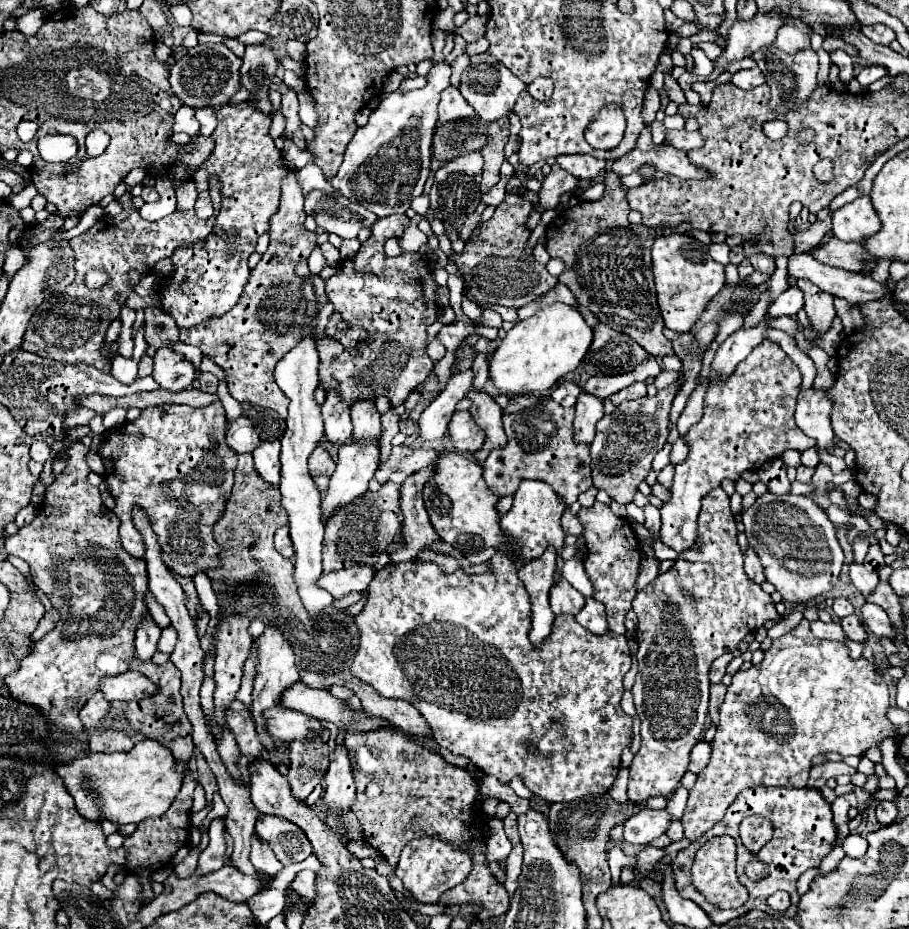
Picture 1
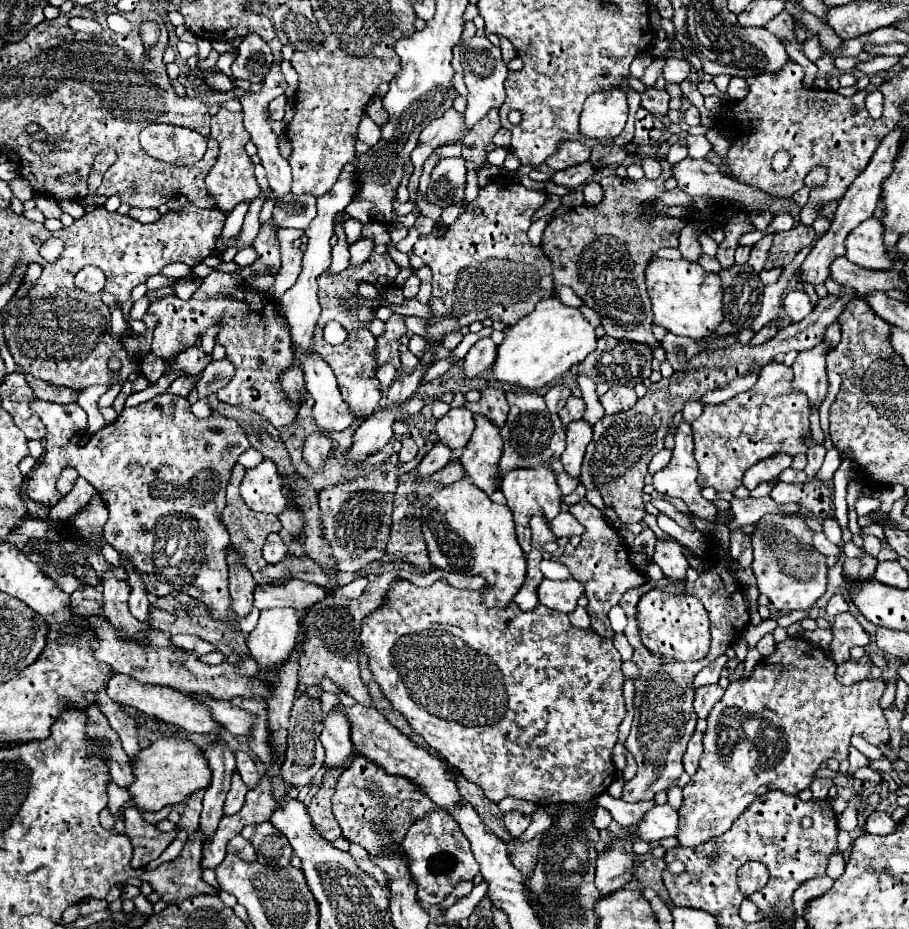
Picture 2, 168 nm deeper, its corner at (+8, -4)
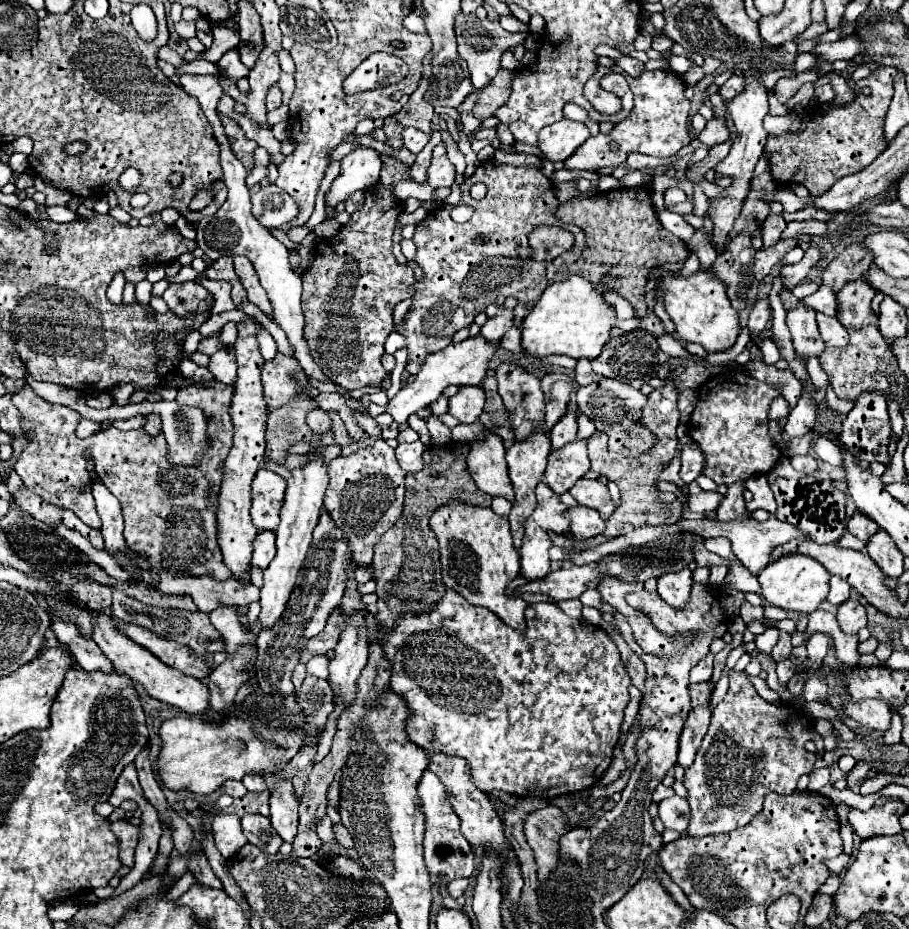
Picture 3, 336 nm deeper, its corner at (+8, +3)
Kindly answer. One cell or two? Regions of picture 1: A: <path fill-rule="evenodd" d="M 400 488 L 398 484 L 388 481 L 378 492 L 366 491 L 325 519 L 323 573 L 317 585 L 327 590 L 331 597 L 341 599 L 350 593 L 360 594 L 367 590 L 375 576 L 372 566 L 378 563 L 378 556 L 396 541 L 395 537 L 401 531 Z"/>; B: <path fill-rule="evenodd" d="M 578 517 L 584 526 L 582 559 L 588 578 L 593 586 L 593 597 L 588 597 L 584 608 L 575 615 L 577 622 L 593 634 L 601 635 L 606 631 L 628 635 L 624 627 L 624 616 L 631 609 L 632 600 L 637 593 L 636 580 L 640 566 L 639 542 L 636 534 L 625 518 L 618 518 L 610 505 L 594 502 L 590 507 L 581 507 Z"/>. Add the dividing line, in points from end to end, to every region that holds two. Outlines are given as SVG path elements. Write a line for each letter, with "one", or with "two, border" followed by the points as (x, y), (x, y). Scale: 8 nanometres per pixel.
A: two, border (371, 567), (365, 564), (354, 564), (323, 573)
B: two, border (593, 597), (604, 607), (607, 628), (609, 630)

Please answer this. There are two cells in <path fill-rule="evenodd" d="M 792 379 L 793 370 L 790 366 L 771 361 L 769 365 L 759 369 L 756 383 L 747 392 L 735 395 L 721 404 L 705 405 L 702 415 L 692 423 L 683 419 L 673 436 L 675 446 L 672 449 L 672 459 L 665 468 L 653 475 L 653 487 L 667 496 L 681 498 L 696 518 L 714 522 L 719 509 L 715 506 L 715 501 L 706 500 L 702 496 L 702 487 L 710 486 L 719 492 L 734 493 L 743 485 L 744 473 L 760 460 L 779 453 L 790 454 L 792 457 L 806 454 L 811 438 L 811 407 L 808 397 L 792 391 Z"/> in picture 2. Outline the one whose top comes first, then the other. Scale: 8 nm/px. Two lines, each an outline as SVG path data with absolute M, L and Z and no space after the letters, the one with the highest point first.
M771 361L759 369L758 379L750 390L727 402L705 405L702 415L691 423L698 485L734 493L743 485L744 473L760 460L779 453L792 457L806 454L811 438L811 407L808 397L792 391L792 379L790 366Z
M683 419L678 424L673 437L675 446L672 449L672 459L670 459L669 464L665 468L658 470L653 475L653 487L658 492L665 493L667 496L681 498L696 518L714 522L718 517L719 509L715 506L715 501L706 500L702 496L702 487L698 485L697 476L699 473L697 462L693 455L694 446L691 423Z

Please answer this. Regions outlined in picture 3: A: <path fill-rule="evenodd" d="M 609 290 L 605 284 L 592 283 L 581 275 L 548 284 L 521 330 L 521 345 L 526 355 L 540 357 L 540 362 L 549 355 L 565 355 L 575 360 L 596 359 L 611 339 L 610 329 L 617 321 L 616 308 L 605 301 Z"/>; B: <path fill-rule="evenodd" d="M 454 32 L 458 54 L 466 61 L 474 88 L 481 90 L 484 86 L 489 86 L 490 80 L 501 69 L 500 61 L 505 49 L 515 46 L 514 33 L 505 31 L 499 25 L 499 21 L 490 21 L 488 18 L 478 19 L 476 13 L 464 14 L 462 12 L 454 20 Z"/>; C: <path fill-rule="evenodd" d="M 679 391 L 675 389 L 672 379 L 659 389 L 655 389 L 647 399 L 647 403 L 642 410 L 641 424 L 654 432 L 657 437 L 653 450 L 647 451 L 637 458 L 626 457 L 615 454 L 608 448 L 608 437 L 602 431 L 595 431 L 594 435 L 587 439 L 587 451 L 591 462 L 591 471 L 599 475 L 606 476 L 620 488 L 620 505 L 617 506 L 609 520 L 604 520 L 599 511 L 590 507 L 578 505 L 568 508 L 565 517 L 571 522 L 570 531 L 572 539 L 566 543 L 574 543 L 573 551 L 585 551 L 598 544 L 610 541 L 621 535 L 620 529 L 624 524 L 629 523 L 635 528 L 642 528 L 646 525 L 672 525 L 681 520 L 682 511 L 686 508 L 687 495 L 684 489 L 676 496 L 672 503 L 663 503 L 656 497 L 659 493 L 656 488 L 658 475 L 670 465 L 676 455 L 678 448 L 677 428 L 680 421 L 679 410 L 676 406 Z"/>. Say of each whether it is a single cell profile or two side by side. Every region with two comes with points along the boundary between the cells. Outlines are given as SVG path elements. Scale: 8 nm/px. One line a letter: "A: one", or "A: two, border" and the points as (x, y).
A: one
B: one
C: two, border (607, 520), (601, 534), (588, 539), (576, 539), (573, 542)

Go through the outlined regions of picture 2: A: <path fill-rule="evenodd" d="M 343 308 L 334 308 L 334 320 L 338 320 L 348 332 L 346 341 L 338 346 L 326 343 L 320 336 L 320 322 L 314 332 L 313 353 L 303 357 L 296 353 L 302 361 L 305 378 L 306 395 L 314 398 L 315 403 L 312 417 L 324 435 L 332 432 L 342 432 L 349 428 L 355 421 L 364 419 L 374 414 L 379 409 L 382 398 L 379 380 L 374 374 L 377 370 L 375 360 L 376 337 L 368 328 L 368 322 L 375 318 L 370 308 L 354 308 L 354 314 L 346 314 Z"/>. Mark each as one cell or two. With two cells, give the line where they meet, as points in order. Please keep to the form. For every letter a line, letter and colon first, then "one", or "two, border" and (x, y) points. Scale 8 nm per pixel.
A: two, border (313, 353), (317, 353), (329, 365), (336, 379), (341, 397), (352, 412), (355, 420)

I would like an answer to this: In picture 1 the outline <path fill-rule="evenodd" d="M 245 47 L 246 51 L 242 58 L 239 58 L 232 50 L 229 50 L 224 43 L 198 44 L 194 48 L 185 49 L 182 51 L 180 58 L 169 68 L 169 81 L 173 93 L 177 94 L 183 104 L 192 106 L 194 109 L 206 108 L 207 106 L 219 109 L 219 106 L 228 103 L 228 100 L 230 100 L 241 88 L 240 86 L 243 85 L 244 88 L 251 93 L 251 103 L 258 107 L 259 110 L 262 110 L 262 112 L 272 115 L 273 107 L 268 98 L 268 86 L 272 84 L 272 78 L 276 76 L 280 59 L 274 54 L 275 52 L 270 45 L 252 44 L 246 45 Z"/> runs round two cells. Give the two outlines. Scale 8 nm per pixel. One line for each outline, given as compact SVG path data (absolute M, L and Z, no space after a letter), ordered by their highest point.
M224 43L198 44L194 48L182 51L180 58L169 68L170 85L173 93L177 94L178 98L185 105L192 106L194 109L206 108L207 106L219 109L219 106L228 103L228 100L241 88L240 68L242 63L243 60L232 50L229 50Z
M267 44L245 46L242 67L240 68L241 85L251 93L251 103L266 114L272 115L273 107L269 101L269 88L276 76L280 59Z

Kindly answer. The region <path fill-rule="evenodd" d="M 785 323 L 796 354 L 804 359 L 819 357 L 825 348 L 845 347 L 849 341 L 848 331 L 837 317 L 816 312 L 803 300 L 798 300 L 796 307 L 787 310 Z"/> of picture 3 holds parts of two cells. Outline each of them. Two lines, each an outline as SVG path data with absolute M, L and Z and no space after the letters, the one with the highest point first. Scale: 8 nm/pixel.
M798 300L796 307L787 310L785 315L794 350L804 359L819 357L825 351L825 343L822 342L815 318L816 310L807 307L803 300Z
M816 312L816 321L825 348L845 347L849 341L848 331L837 317L829 317Z

